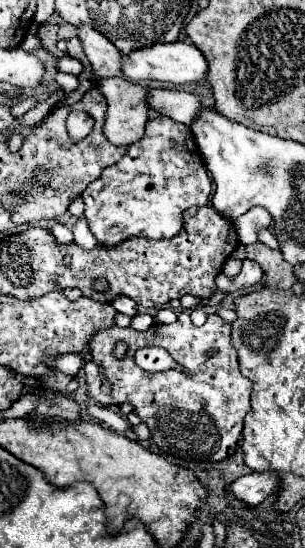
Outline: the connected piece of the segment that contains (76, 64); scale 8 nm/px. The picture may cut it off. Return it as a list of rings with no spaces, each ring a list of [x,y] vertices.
[[[72,57],[56,58],[56,64],[60,71],[79,76],[83,71],[83,65],[80,61]]]

